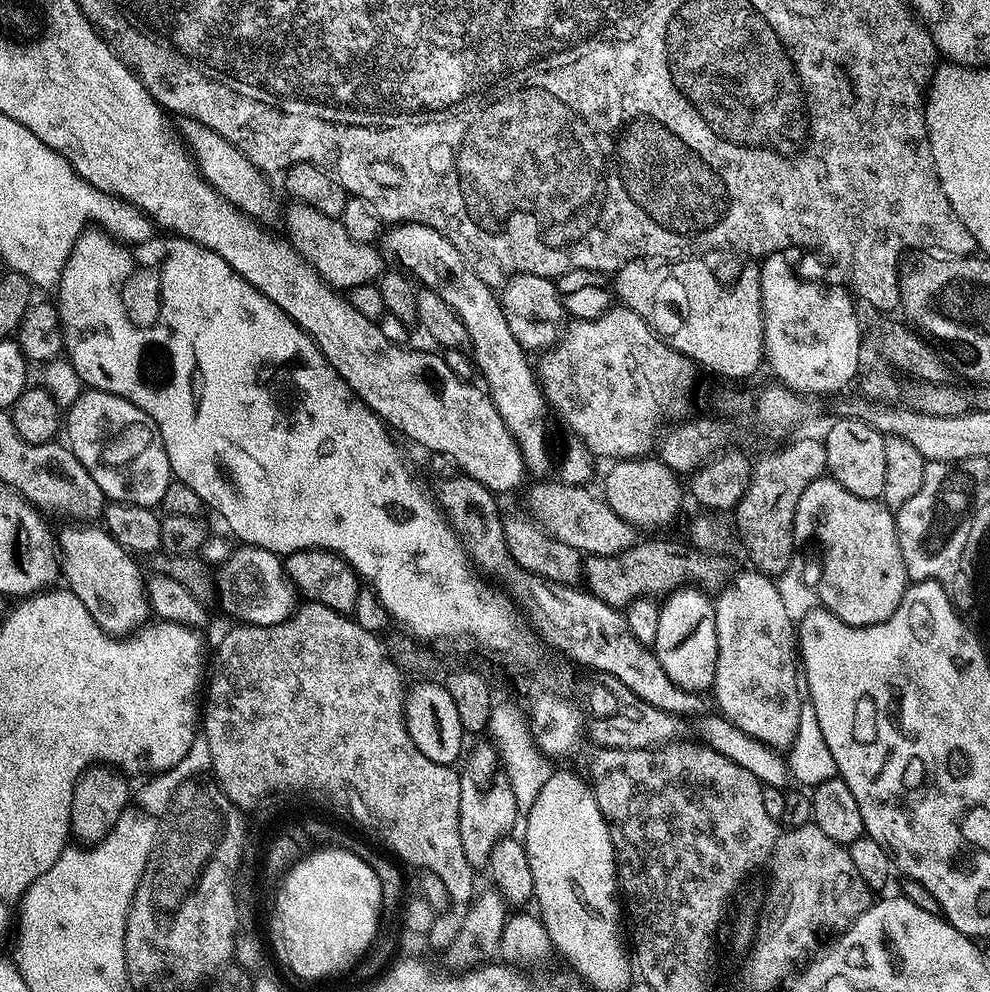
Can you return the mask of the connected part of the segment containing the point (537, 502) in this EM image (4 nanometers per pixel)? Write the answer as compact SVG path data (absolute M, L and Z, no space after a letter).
M553 480L529 486L527 511L554 539L566 542L566 546L574 546L574 550L588 556L613 556L637 543L637 529L618 518L603 495L596 493L595 496L588 486L580 487Z

